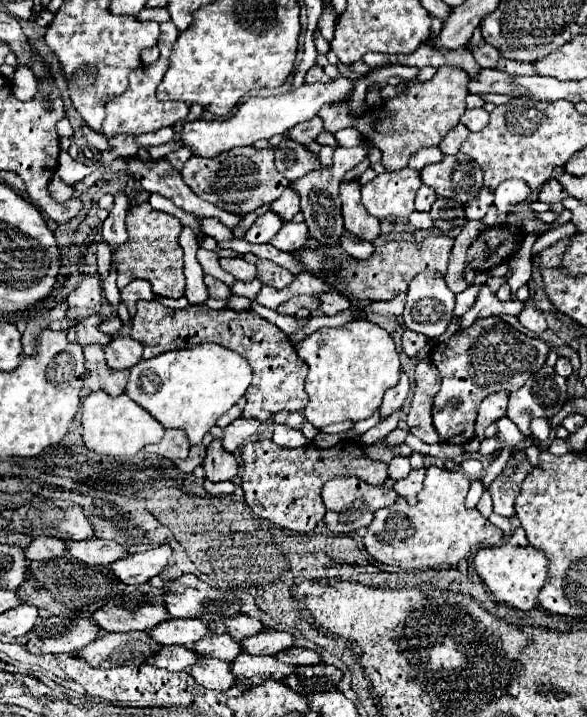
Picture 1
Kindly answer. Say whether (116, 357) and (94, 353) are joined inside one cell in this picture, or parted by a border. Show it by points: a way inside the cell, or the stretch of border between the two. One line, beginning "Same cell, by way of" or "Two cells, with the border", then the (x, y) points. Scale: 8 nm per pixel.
Two cells, with the border (104, 345), (105, 358), (107, 359), (107, 364), (111, 368), (114, 368), (115, 370), (131, 369)

